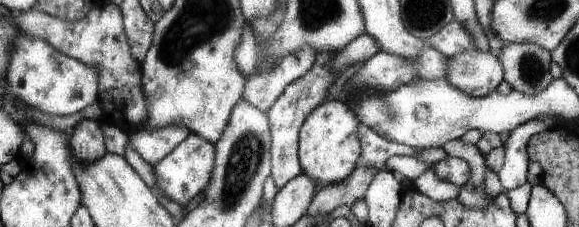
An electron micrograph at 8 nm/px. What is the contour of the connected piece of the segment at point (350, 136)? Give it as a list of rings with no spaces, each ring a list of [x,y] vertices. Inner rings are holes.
[[[340,99],[322,101],[316,109],[312,109],[310,117],[300,127],[298,141],[298,159],[302,167],[302,175],[310,177],[316,187],[326,187],[348,179],[348,175],[358,167],[360,159],[360,139],[358,139],[358,117],[346,103]]]

